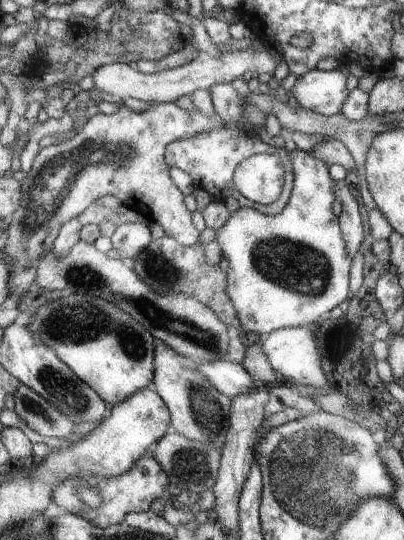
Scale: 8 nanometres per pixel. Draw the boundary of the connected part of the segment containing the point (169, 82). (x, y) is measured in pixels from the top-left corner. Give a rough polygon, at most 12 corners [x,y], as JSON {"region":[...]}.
{"region":[[264,51],[199,52],[177,68],[144,74],[110,63],[91,77],[121,100],[174,103],[250,71],[275,73]]}

